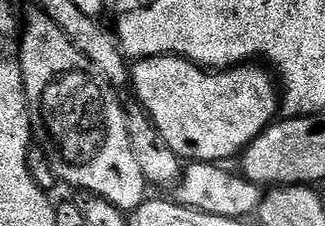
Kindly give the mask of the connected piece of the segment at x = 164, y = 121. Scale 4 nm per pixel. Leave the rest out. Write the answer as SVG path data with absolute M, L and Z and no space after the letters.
M144 57L135 65L138 66L132 69L132 85L134 81L137 104L154 120L160 135L164 135L164 143L168 143L183 162L229 162L226 161L229 157L237 158L279 116L279 82L275 74L261 64L243 63L233 69L211 71L192 64L184 57Z

